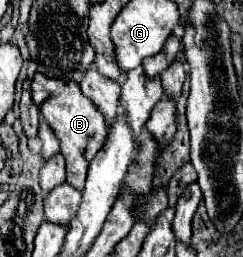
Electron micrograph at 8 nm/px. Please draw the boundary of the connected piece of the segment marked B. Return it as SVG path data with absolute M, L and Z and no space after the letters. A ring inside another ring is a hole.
M35 72L31 78L31 90L33 90L33 98L37 102L41 116L47 120L47 124L51 126L51 130L55 132L55 136L61 142L61 154L67 162L67 182L75 190L83 192L89 162L101 150L101 146L107 138L107 124L105 124L103 114L99 114L99 110L95 110L91 100L83 96L83 92L79 90L79 84L75 84L75 82L55 80L55 78L47 78L47 76Z

